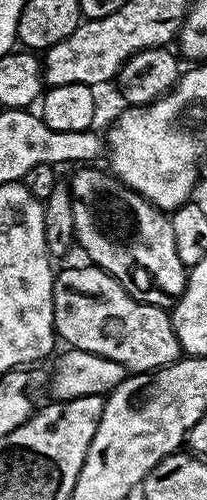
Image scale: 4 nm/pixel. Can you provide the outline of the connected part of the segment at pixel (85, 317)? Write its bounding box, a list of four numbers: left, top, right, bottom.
[54,267,183,373]

